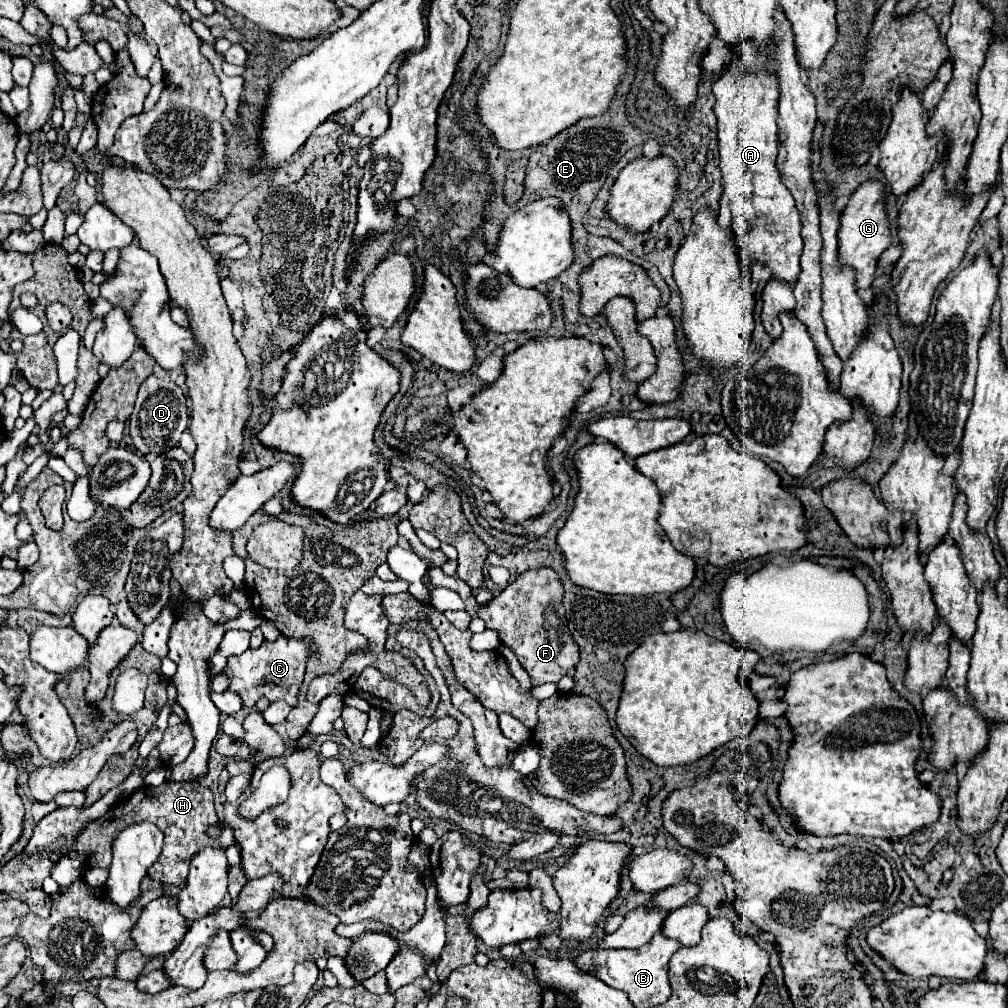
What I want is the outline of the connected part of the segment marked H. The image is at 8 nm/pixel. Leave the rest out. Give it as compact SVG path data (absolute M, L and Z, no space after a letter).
M165 781L159 787L143 785L123 803L117 801L101 819L89 823L85 827L83 835L79 837L79 843L75 845L77 855L71 855L71 859L77 859L85 869L87 867L108 869L112 861L113 839L119 835L119 829L129 827L129 825L139 823L139 821L151 821L165 835L163 853L159 855L159 859L153 865L153 879L163 883L165 887L185 887L191 857L195 855L195 851L199 851L199 847L213 845L215 841L219 845L225 845L225 847L235 843L231 827L223 827L219 837L211 839L207 835L209 827L219 825L219 817L215 815L215 803L213 803L213 791L211 789L203 787L197 781L185 781L185 783Z

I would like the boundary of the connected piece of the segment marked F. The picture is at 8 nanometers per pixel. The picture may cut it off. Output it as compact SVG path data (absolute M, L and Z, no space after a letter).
M529 569L517 575L487 607L479 611L487 629L497 629L503 645L509 645L533 679L533 685L557 683L579 663L579 645L573 641L563 609L563 583L557 571Z

